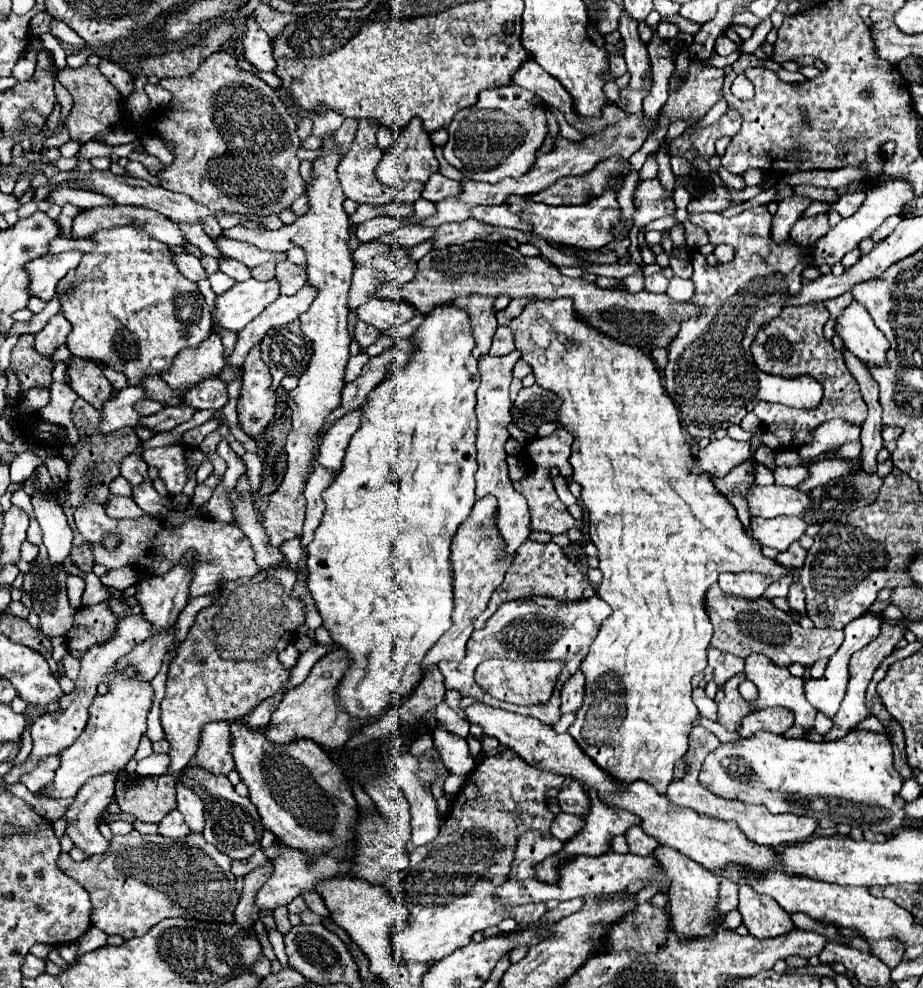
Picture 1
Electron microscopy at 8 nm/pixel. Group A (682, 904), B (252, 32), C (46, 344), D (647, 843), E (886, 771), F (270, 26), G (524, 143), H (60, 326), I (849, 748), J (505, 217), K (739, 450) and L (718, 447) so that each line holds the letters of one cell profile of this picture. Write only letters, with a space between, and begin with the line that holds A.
A
B
C H
D
E I
F
G
J
K L

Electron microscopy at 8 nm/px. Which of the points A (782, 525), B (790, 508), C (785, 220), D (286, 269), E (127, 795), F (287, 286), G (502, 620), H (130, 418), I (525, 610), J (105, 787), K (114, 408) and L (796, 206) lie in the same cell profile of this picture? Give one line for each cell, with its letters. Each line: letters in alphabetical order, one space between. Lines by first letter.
A
B
C L
D F
E
G I
H K
J

